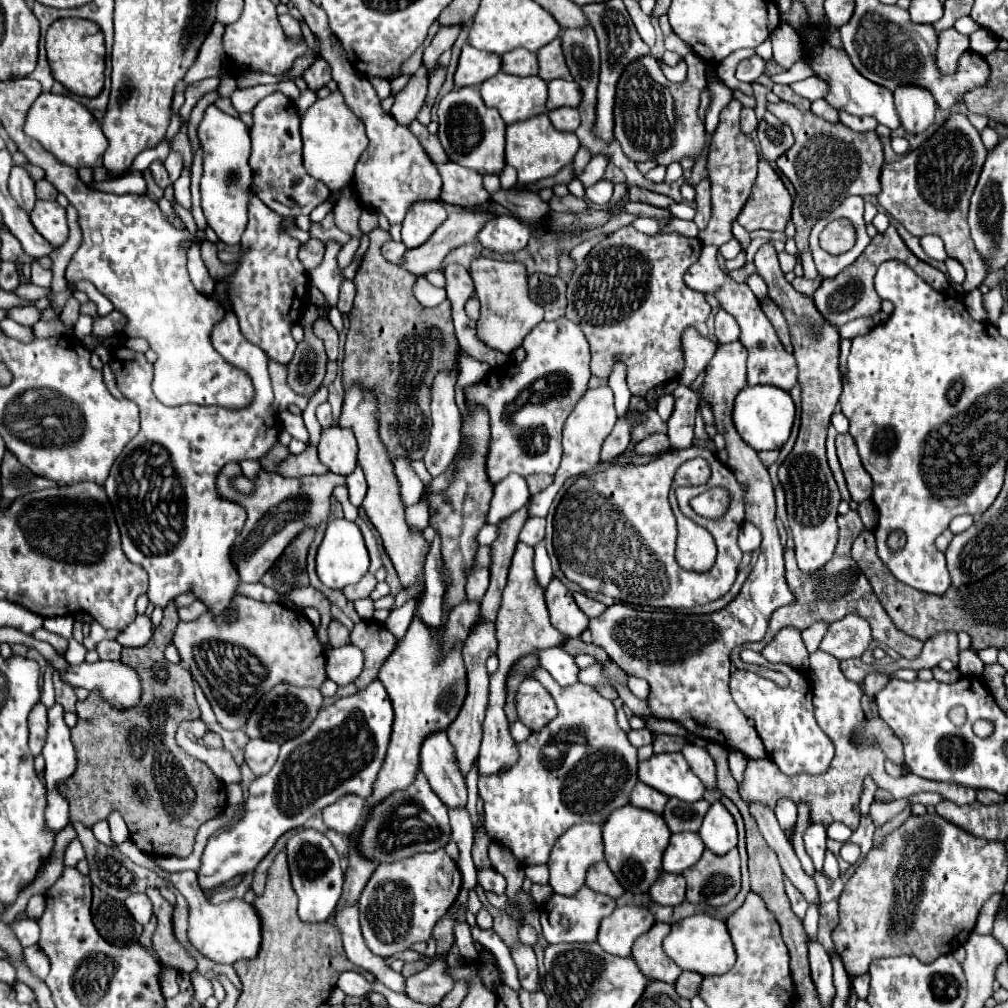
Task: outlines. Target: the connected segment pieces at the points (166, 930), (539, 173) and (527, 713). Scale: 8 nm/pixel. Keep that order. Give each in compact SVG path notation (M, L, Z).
M149 889L147 895L153 903L153 913L159 921L153 933L153 949L159 955L159 961L165 967L175 969L177 973L193 973L197 969L195 957L177 941L173 931L173 907L161 897L157 889Z
M545 113L541 117L531 117L529 121L517 121L515 125L507 127L505 161L507 165L517 169L521 185L529 185L539 179L557 175L569 161L573 161L577 149L579 149L577 135L557 131Z
M525 679L517 693L517 713L531 731L539 731L555 719L557 705L537 679Z

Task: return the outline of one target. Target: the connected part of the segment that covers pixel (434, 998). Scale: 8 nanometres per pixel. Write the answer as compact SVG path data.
M439 959L435 961L427 971L421 971L413 977L409 977L407 983L407 995L419 1003L427 1005L439 1005L439 1001L453 989L453 977L445 973L447 961Z

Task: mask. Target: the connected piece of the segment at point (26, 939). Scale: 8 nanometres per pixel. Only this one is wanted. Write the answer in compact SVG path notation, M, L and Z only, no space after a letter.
M26 918L13 922L11 928L15 931L15 935L19 937L19 941L21 941L23 947L37 945L37 941L39 941L40 937L40 928L37 921Z

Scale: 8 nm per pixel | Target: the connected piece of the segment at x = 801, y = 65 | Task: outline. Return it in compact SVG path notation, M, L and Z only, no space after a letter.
M803 60L797 61L791 69L786 70L780 74L771 76L771 80L774 83L791 84L808 77L814 76L813 70L803 62Z

